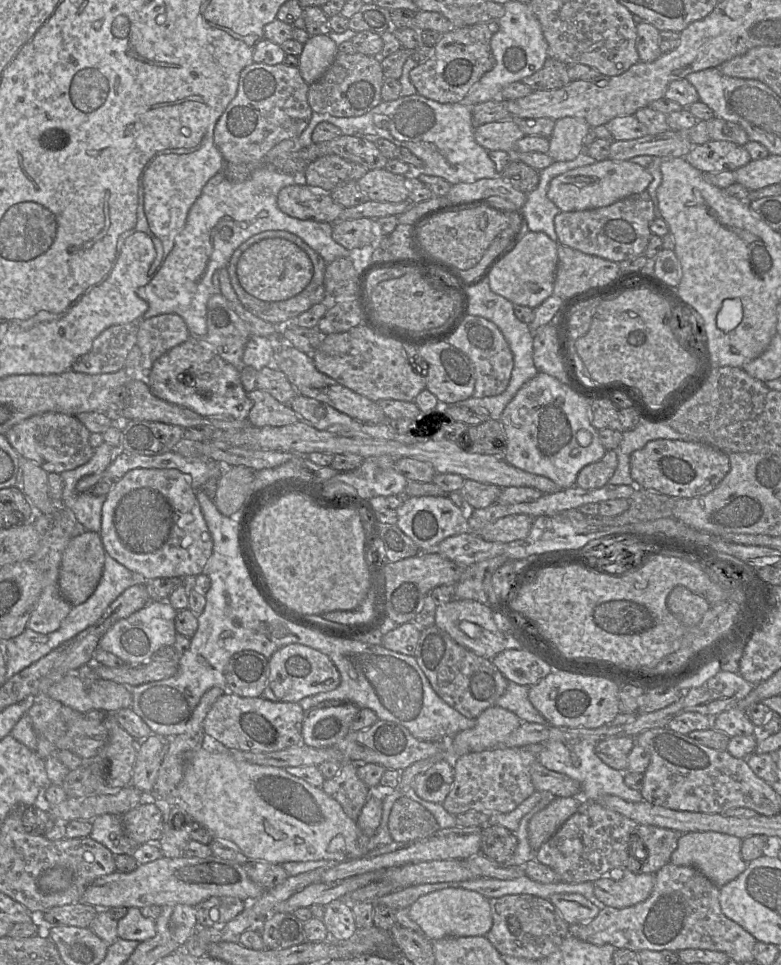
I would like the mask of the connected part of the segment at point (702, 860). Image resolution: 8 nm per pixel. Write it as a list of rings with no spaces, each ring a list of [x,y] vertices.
[[[690,832],[680,835],[670,862],[676,866],[692,866],[698,869],[718,888],[737,878],[747,867],[741,856],[742,840],[736,836],[718,832]]]

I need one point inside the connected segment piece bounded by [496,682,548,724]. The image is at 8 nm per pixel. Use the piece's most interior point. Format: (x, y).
(515, 698)

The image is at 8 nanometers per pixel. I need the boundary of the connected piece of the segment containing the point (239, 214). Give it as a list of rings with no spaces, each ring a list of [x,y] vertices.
[[[273,166],[256,168],[243,182],[233,183],[221,171],[203,187],[191,206],[183,229],[176,236],[172,250],[164,259],[154,277],[136,290],[148,304],[142,318],[164,313],[180,315],[192,336],[207,333],[207,302],[212,296],[214,272],[227,263],[231,253],[250,237],[267,230],[284,230],[299,236],[326,263],[340,257],[349,257],[349,250],[332,238],[333,223],[302,220],[282,212],[277,205],[277,194],[285,186],[303,183],[302,173],[283,173]]]

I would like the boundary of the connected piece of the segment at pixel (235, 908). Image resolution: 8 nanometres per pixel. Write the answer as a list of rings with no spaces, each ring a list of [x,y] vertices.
[[[213,896],[194,907],[198,924],[212,927],[235,918],[244,910],[246,902],[232,896]]]

